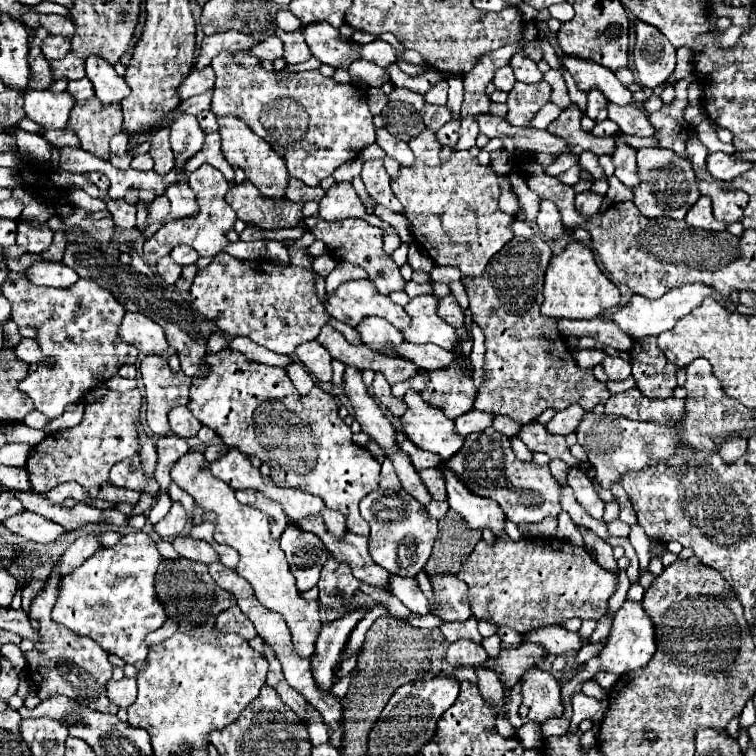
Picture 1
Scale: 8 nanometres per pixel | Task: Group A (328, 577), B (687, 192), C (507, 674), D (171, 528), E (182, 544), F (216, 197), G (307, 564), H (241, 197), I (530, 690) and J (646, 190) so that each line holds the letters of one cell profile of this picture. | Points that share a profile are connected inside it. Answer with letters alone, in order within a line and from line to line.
A
B J
C
D
E
F
G
H
I

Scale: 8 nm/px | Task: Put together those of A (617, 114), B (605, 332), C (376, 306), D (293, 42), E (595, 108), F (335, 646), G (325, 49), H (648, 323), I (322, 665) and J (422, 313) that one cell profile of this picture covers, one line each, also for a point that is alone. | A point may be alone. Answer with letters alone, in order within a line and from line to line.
A
B
C
D
E
F I
G
H
J

